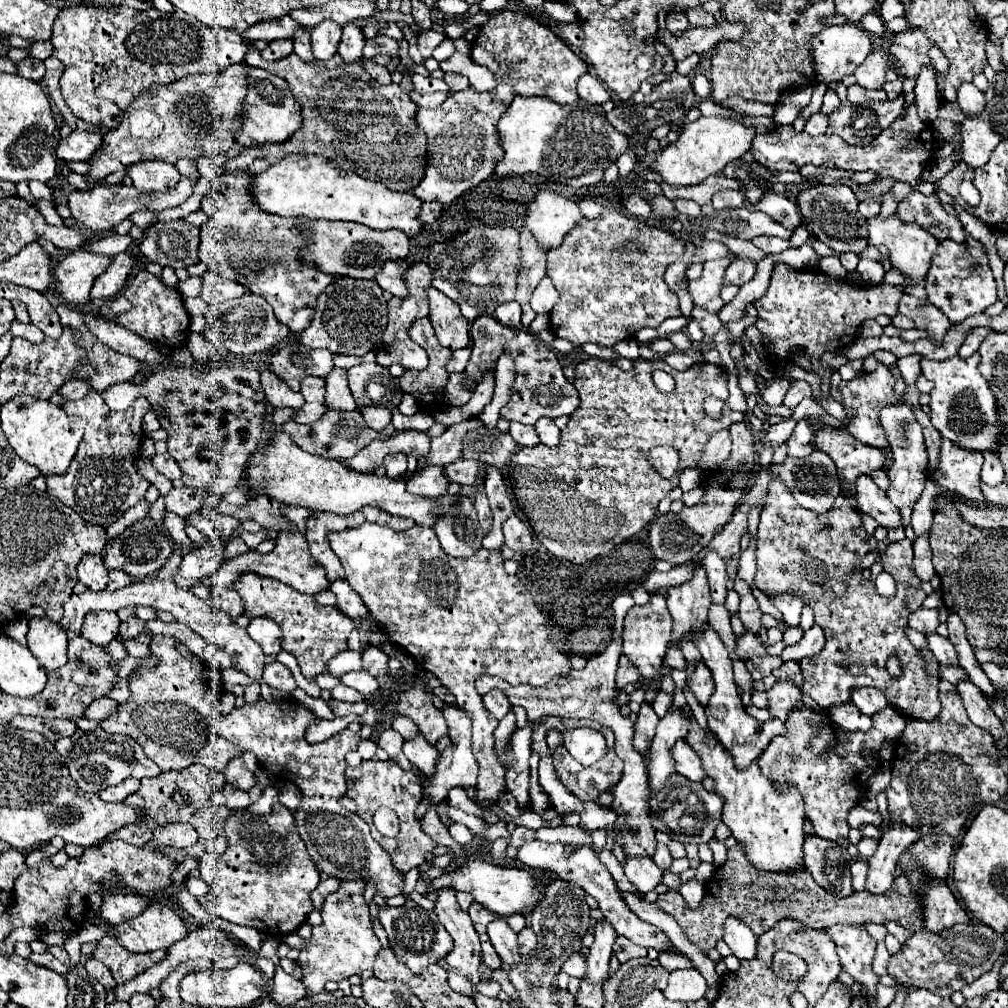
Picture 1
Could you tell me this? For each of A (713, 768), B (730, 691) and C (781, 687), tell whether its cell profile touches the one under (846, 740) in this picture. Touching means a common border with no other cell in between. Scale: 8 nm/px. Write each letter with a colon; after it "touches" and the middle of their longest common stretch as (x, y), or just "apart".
A: touches (785, 789)
B: touches (772, 739)
C: touches (791, 711)

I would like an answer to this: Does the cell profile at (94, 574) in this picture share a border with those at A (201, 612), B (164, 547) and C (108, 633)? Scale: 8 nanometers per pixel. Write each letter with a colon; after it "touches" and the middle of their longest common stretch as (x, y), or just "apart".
A: touches (96, 591)
B: touches (103, 563)
C: apart

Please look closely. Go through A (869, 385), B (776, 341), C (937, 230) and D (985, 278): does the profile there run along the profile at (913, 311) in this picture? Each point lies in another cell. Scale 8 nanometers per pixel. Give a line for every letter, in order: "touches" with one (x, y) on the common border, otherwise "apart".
A: apart
B: touches (898, 303)
C: apart
D: touches (940, 310)

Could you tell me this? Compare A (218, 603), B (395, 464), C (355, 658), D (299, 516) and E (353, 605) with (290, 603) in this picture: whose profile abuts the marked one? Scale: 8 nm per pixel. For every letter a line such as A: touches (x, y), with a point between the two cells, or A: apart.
A: touches (241, 599)
B: apart
C: touches (331, 658)
D: apart
E: touches (346, 615)

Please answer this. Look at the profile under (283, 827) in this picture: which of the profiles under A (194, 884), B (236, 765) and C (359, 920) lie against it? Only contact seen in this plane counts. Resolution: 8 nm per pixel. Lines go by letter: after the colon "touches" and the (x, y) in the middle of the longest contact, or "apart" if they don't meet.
A: touches (208, 890)
B: apart
C: touches (287, 934)

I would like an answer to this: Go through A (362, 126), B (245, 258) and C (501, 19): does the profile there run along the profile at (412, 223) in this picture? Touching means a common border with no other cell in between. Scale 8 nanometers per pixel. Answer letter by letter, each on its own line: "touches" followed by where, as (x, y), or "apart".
A: touches (344, 170)
B: touches (265, 210)
C: touches (417, 196)

